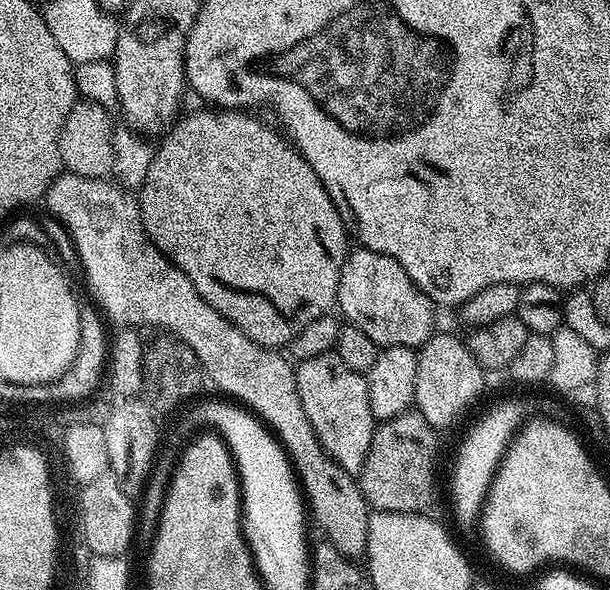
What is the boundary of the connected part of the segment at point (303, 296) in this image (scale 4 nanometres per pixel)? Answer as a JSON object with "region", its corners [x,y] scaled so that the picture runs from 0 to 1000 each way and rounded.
{"region":[[[393,183],[334,185],[341,186],[328,186],[323,193],[305,195],[303,192],[261,236],[262,247],[259,241],[246,271],[246,292],[239,292],[239,305],[230,314],[226,324],[230,364],[236,375],[236,385],[246,408],[308,469],[311,481],[318,481],[321,493],[352,525],[364,529],[364,536],[370,536],[370,542],[382,546],[397,564],[410,569],[410,576],[416,576],[425,586],[470,588],[511,544],[536,534],[552,517],[551,497],[557,486],[557,463],[564,453],[564,441],[574,429],[572,392],[566,385],[554,353],[548,353],[548,339],[541,339],[528,305],[521,305],[521,292],[508,285],[508,278],[492,256],[457,219],[444,220],[436,208],[425,207],[413,195],[418,192],[402,190]]]}

